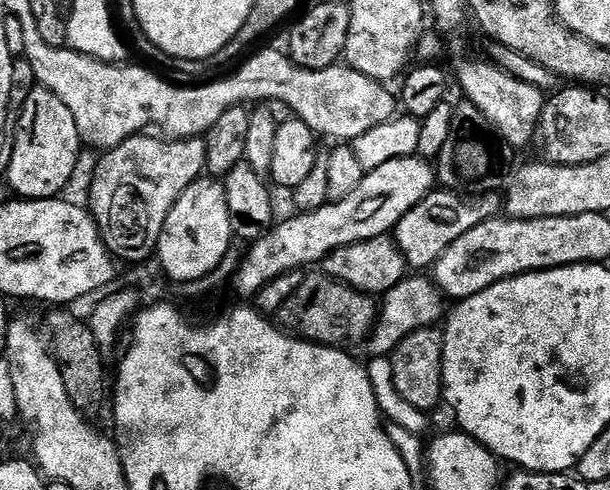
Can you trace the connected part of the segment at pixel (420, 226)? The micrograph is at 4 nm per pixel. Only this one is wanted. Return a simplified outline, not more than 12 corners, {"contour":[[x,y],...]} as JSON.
{"contour":[[433,191],[396,224],[413,270],[499,218],[499,192]]}

